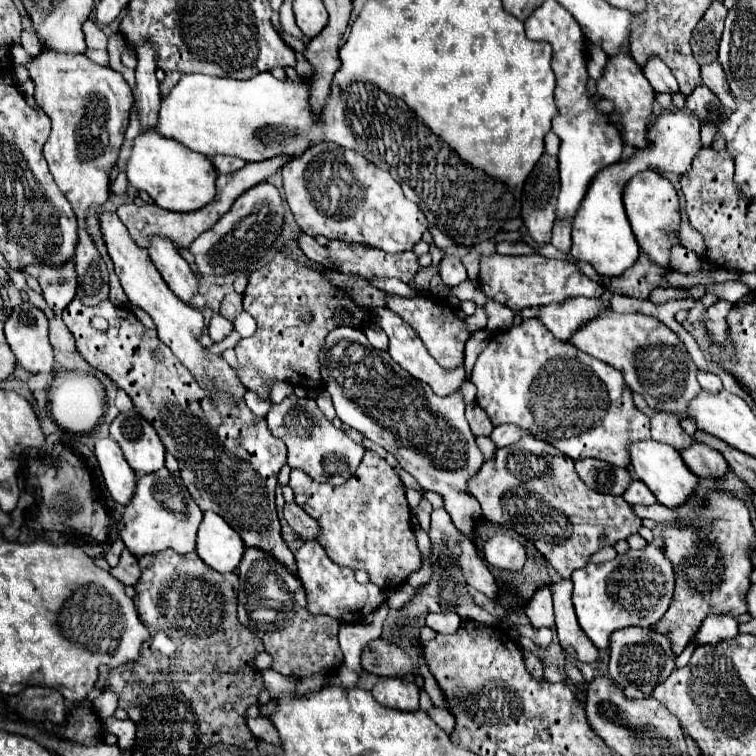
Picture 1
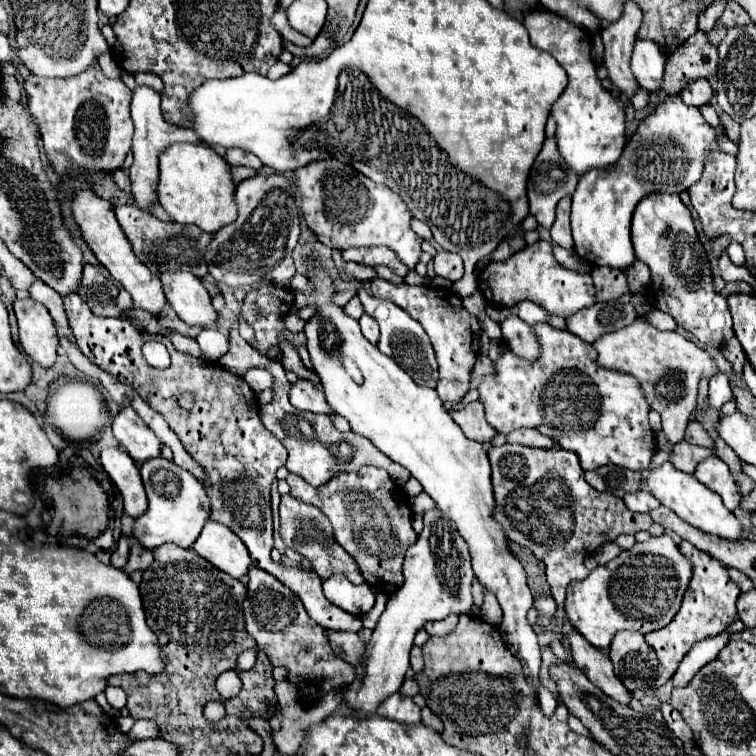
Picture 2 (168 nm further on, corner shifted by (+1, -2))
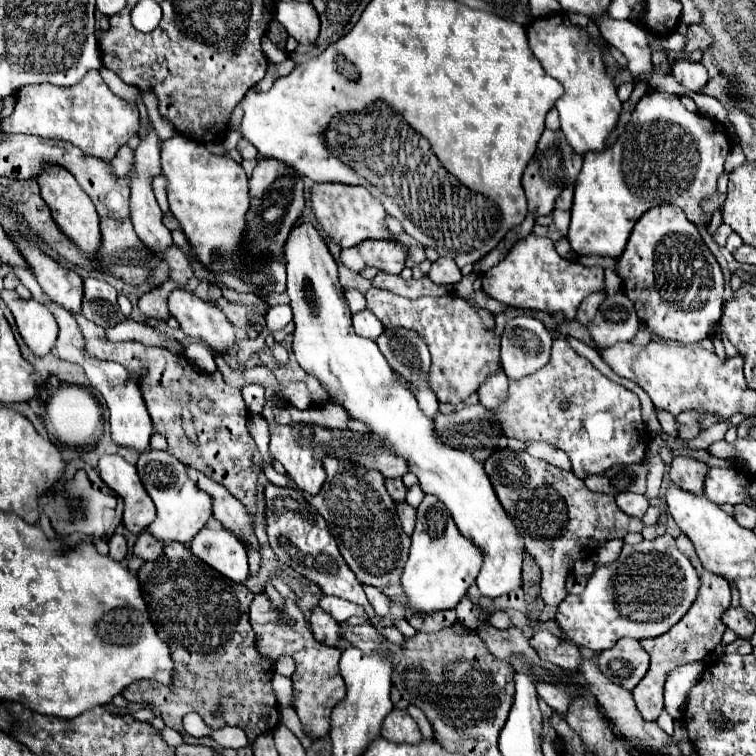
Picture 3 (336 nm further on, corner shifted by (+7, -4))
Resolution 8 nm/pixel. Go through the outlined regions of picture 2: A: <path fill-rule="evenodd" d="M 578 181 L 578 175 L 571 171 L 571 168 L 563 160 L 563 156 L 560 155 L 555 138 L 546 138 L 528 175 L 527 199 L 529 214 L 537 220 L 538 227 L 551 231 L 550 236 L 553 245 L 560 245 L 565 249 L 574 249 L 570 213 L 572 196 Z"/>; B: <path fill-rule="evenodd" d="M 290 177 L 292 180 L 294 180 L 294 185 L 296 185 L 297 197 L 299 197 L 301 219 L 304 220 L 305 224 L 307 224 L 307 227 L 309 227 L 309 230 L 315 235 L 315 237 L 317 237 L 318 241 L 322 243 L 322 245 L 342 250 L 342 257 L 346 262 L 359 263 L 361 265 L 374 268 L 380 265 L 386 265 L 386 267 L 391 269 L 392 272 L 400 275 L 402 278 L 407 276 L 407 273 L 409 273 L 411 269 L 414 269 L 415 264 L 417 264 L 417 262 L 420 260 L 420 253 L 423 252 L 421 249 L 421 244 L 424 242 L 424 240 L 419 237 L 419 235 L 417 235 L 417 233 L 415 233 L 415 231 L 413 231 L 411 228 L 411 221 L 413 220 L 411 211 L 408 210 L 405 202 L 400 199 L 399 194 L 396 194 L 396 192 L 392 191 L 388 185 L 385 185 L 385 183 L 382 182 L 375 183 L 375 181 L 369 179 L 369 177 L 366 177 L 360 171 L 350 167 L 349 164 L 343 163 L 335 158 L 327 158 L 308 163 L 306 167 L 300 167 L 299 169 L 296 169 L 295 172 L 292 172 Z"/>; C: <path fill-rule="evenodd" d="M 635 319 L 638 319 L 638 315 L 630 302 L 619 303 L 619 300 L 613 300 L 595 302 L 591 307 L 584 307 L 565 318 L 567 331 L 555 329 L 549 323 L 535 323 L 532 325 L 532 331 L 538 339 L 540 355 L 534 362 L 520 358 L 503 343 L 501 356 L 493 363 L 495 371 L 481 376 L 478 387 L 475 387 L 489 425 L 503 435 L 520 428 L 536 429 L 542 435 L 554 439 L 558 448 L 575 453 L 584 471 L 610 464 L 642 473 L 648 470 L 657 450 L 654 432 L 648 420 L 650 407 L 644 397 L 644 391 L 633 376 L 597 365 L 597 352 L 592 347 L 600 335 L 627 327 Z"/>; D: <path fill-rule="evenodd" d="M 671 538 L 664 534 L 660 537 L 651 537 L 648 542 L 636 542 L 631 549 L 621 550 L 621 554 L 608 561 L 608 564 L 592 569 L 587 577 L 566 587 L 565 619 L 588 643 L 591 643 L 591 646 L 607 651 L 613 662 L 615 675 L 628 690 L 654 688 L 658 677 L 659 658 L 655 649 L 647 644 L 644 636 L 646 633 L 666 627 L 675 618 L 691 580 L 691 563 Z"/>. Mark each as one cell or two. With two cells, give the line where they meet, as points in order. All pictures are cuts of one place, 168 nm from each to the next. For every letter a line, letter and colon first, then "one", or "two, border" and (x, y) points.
A: two, border (571, 196), (566, 195), (556, 205), (550, 229)
B: two, border (342, 250), (349, 246), (384, 245), (390, 248), (409, 270)
C: two, border (567, 331), (579, 337), (591, 344)
D: two, border (644, 635), (638, 630), (621, 629), (612, 637), (608, 651)

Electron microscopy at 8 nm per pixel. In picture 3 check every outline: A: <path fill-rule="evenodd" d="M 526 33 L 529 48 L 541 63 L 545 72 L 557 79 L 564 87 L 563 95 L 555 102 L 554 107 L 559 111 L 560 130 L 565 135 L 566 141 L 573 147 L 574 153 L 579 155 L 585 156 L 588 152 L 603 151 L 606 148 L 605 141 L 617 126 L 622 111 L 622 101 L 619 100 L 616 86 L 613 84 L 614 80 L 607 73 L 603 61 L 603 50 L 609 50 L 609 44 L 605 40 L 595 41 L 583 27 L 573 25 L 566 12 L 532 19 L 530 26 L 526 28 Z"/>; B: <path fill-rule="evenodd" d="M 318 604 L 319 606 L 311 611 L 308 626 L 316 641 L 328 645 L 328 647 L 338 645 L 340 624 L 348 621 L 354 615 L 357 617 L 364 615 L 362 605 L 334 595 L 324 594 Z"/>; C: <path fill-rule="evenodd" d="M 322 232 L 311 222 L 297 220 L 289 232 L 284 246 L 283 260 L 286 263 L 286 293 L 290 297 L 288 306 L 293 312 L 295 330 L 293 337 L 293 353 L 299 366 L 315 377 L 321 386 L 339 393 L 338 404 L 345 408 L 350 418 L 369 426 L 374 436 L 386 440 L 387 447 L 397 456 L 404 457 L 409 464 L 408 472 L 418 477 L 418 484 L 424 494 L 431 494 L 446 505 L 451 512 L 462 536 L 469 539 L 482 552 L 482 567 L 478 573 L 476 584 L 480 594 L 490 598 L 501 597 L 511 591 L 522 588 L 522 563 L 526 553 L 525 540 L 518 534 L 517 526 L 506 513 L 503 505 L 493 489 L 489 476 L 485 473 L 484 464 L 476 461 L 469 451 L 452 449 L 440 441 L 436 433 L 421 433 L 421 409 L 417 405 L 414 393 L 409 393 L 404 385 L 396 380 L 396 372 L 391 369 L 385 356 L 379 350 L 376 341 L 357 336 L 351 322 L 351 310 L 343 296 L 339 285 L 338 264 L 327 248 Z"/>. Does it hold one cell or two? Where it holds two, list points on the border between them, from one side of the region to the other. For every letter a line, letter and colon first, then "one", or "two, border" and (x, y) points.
A: one
B: two, border (319, 606), (327, 611), (339, 624)
C: one

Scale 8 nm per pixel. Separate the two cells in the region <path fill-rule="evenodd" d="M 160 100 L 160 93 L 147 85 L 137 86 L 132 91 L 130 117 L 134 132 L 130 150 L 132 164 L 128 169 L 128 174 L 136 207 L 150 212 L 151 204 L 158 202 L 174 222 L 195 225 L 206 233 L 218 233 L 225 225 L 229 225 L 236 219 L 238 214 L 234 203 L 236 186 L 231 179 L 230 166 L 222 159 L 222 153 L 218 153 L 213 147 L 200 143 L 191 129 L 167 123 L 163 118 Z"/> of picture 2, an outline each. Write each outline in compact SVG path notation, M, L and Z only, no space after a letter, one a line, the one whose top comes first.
M140 85L132 91L132 101L130 105L130 117L133 122L134 132L132 136L132 164L128 169L130 178L130 187L133 190L136 207L140 207L144 211L150 212L151 204L157 202L156 186L159 176L159 156L163 150L175 142L191 142L198 143L199 139L194 135L191 129L185 127L177 127L167 123L163 118L160 107L160 93L148 87Z
M200 142L172 143L161 152L158 169L157 202L173 218L174 222L192 224L206 233L214 234L236 219L238 214L234 203L236 186L231 179L230 166L222 159L222 153L218 153L213 147Z

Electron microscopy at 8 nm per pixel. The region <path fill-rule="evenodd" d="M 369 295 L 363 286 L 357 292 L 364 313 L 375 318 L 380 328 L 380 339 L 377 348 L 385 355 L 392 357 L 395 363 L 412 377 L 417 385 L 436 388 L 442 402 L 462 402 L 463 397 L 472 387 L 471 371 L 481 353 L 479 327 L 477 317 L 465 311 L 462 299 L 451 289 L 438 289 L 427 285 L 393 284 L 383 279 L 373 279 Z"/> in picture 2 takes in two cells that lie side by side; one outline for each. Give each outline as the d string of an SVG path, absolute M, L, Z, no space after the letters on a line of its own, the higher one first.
M373 279L371 282L372 295L391 301L403 309L411 318L421 324L436 356L439 379L436 383L437 395L442 402L462 402L463 397L472 387L471 371L481 353L479 327L477 317L465 311L462 299L451 289L438 289L427 285L408 285L407 283L393 284L383 279Z
M363 286L357 292L357 298L361 300L364 313L375 318L380 328L380 339L377 348L385 355L392 357L395 363L404 369L412 377L417 385L436 388L439 379L438 363L436 362L435 352L430 343L429 336L425 333L421 324L411 318L403 309L386 301L379 299L372 294L369 295Z

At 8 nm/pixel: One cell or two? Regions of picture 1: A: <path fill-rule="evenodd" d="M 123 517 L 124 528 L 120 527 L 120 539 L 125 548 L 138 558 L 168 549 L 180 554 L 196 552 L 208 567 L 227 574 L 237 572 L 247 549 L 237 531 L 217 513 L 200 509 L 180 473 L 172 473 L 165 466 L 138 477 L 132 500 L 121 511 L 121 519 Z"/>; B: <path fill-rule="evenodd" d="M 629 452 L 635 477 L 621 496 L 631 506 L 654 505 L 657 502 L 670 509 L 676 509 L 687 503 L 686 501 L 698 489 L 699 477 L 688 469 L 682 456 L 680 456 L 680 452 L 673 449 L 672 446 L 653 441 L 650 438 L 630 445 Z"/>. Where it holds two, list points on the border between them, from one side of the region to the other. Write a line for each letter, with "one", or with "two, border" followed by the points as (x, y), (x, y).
A: two, border (203, 512), (202, 520), (196, 531), (195, 551)
B: two, border (634, 478), (636, 477), (641, 480), (657, 501)

